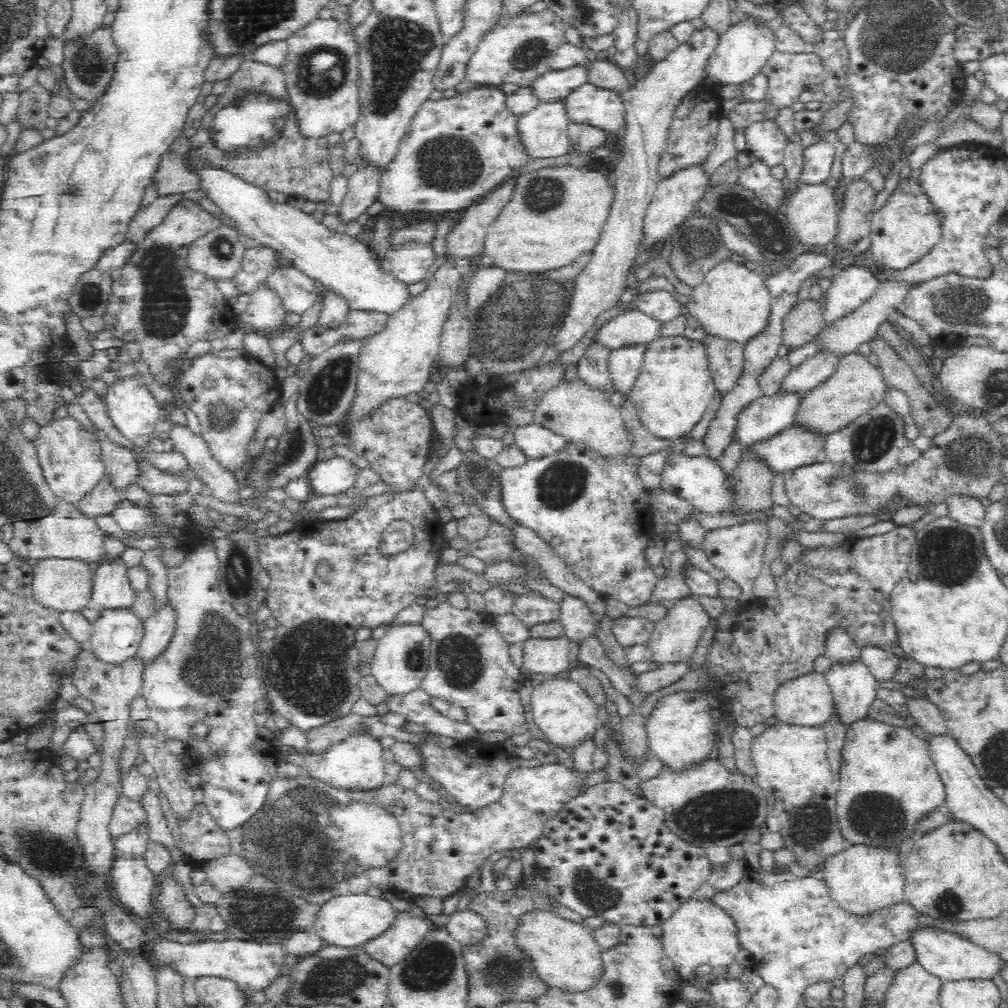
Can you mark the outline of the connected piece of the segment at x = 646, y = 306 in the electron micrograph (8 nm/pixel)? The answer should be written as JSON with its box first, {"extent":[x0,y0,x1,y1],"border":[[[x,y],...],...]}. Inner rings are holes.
{"extent":[633,290,681,323],"border":[[[650,290],[639,294],[633,302],[638,310],[666,323],[681,314],[681,305],[668,290]]]}

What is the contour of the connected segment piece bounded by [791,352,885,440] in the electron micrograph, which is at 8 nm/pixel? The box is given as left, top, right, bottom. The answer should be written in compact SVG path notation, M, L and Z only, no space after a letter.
M857 352L844 356L838 360L832 375L820 386L798 398L791 428L815 436L816 440L839 432L854 422L855 418L876 408L876 404L883 400L885 384L882 378L878 368L872 366L864 355Z

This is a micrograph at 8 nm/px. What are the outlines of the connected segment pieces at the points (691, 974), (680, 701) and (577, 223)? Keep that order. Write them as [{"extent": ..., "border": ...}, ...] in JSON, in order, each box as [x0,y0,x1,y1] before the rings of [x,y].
[{"extent":[661,892,741,983],"border":[[[697,892],[680,904],[672,917],[661,924],[661,927],[666,956],[670,957],[685,983],[695,979],[695,972],[701,965],[719,969],[732,964],[741,947],[736,921],[722,907],[716,905],[712,896],[697,896]]]},{"extent":[645,691,717,770],"border":[[[696,691],[674,692],[659,698],[645,722],[651,752],[674,770],[700,763],[714,748],[717,738],[713,709],[714,705]]]},{"extent":[484,166,615,274],"border":[[[590,166],[546,167],[522,173],[517,177],[510,202],[488,229],[484,254],[492,258],[492,266],[515,273],[539,274],[568,266],[580,256],[580,252],[591,251],[596,246],[615,197],[611,182],[611,176],[592,170]]]}]

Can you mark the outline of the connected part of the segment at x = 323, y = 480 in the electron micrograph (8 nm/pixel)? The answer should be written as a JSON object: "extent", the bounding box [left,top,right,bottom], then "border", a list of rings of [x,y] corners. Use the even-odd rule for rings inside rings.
{"extent":[304,457,357,496],"border":[[[344,457],[316,461],[304,478],[308,481],[312,496],[336,496],[353,488],[357,467]]]}

